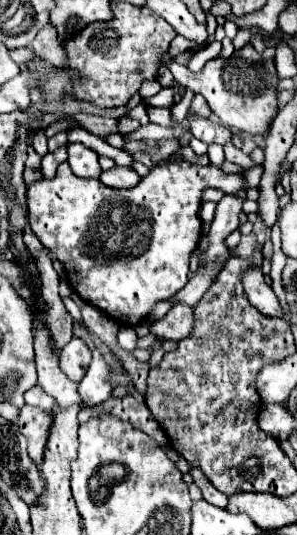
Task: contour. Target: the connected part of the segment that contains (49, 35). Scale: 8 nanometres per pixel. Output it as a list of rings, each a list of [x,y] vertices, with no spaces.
[[[48,23],[34,39],[32,43],[32,49],[38,57],[42,57],[44,61],[48,61],[50,65],[56,65],[56,67],[64,67],[66,65],[66,53],[64,49],[60,49],[62,45],[58,43],[58,35],[54,31],[54,25]]]

